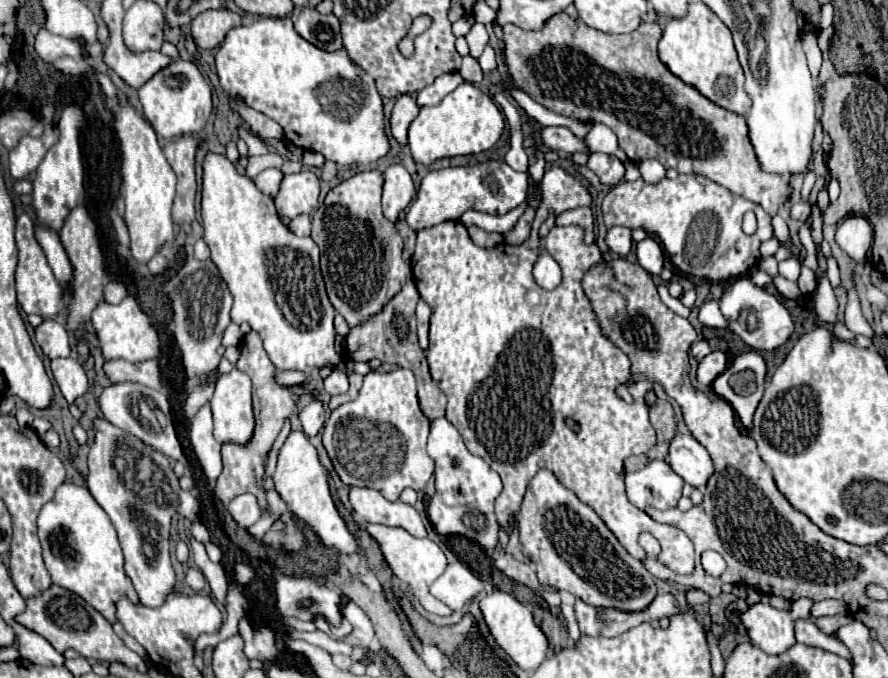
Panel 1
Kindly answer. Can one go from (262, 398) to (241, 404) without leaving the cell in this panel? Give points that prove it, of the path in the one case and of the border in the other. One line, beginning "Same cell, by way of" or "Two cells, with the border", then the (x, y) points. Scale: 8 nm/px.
Two cells, with the border (222, 444), (226, 442), (245, 444), (252, 437), (255, 428), (254, 411), (252, 408), (252, 381), (249, 375), (234, 367)

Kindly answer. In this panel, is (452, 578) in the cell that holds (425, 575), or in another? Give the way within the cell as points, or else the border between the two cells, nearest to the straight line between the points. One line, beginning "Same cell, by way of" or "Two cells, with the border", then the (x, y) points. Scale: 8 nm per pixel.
Two cells, with the border (448, 564), (445, 572), (440, 577), (437, 577), (437, 580), (431, 585), (430, 592), (433, 597), (442, 601), (454, 612)

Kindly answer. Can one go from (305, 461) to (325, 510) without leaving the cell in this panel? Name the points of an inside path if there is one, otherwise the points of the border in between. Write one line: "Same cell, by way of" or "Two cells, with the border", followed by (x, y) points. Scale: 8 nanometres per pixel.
Same cell, by way of (309, 490)

